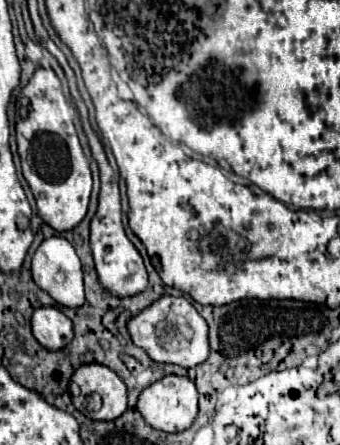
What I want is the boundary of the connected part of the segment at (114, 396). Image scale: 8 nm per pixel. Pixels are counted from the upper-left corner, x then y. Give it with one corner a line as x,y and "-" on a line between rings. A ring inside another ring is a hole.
81,364
71,376
79,384
81,394
73,398
73,406
91,420
115,420
127,410
127,386
123,380
103,364
-
89,394
99,394
103,404
97,412
87,412
85,398

